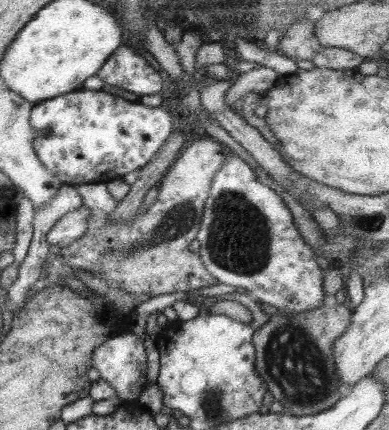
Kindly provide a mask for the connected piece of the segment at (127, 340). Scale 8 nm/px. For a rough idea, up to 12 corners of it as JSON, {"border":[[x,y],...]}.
{"border":[[129,331],[112,333],[92,367],[123,401],[147,387],[146,353]]}

